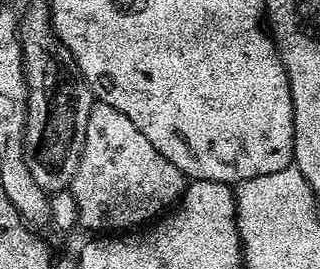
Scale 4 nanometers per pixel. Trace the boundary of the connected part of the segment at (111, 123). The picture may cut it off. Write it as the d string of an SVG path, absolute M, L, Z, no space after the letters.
M94 102L87 117L83 153L71 184L75 205L78 206L78 224L82 228L90 227L93 233L121 233L126 229L140 228L168 212L185 194L186 186L185 174L175 169L175 165L171 165L171 161L167 161L167 157L163 157L163 153L159 153L159 149L155 149L139 129L135 129L135 125L131 125L128 117L123 117L119 109L111 109L111 105Z

